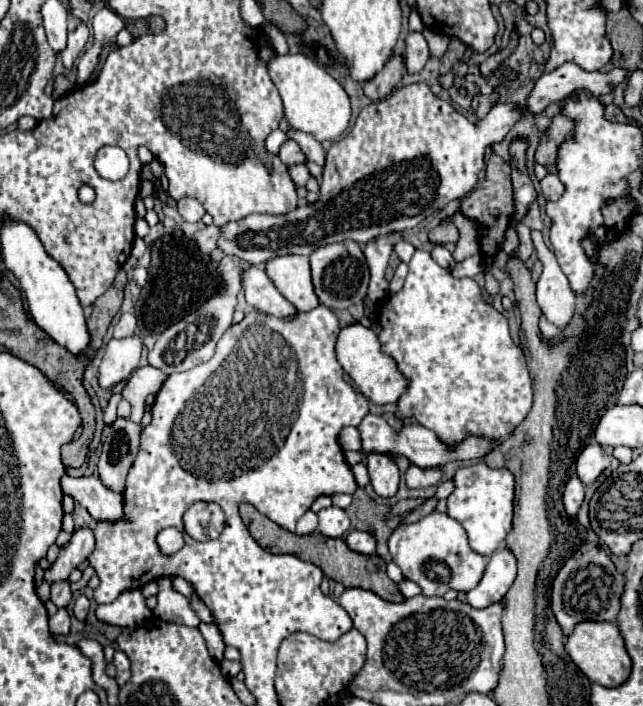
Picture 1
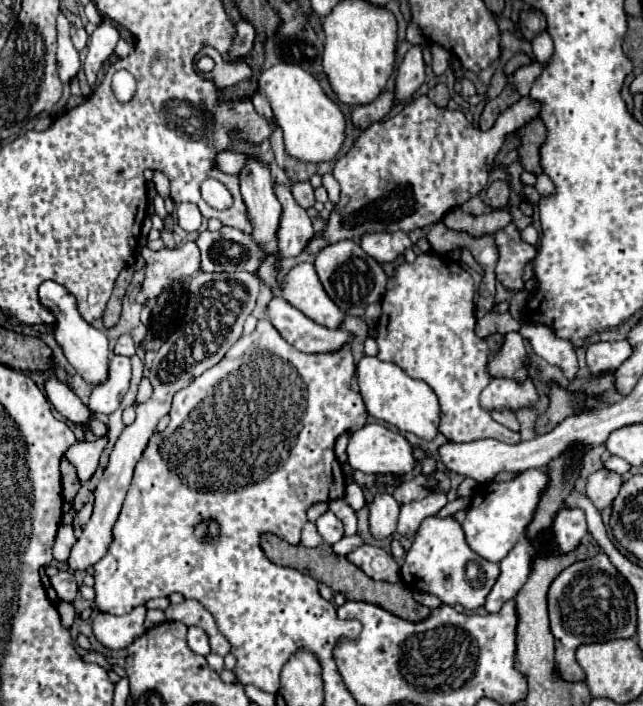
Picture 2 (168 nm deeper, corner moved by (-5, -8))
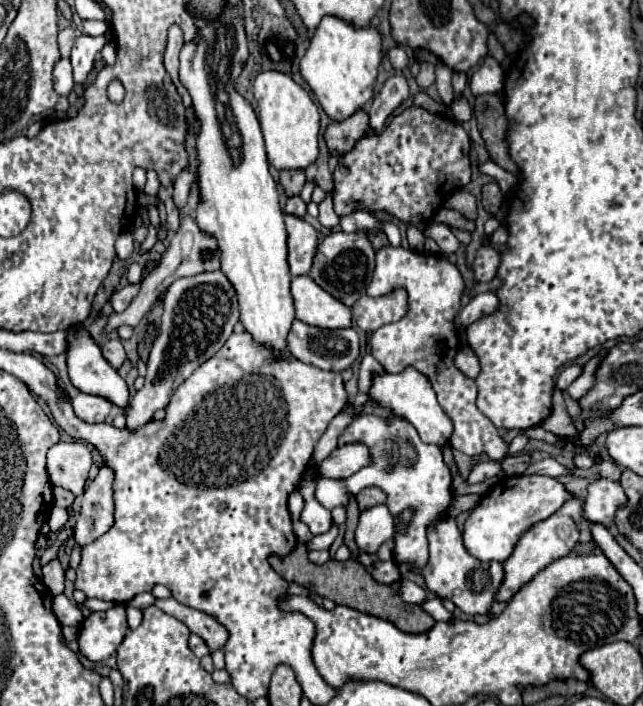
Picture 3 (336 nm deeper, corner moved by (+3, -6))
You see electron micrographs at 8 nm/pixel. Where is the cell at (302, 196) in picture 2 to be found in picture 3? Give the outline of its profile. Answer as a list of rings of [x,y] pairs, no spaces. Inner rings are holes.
[[[292,195],[292,197],[288,197],[284,211],[292,213],[292,215],[298,215],[298,217],[304,217],[306,215],[306,203],[302,201],[300,195]]]

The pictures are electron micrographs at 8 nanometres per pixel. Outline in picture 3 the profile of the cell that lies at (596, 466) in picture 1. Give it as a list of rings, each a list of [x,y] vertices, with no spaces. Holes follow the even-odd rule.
[[[600,477],[588,485],[588,495],[584,499],[584,519],[612,525],[614,513],[624,503],[624,489],[620,483]]]

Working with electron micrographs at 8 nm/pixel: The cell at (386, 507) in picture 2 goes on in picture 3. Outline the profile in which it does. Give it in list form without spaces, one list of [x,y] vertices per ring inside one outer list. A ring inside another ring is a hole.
[[[374,505],[360,513],[360,523],[356,527],[356,543],[360,551],[376,553],[378,547],[392,535],[394,523],[386,505]]]

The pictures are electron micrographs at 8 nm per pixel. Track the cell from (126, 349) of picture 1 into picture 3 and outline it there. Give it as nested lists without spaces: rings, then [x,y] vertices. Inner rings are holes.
[[[80,393],[78,397],[72,399],[72,407],[80,419],[84,419],[88,423],[102,423],[114,405],[106,397]]]

